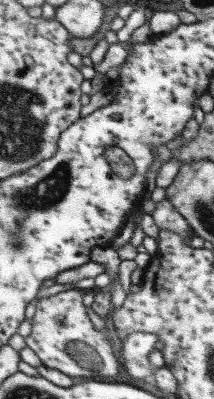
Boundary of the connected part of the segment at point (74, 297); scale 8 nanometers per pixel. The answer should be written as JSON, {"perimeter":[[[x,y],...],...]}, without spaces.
{"perimeter":[[[73,287],[33,301],[35,312],[30,320],[30,333],[24,337],[25,345],[33,350],[41,364],[49,369],[60,371],[67,377],[112,378],[117,375],[119,363],[115,360],[113,353],[107,349],[104,332],[95,330],[87,318],[87,308],[81,302],[83,295],[81,291]]]}

